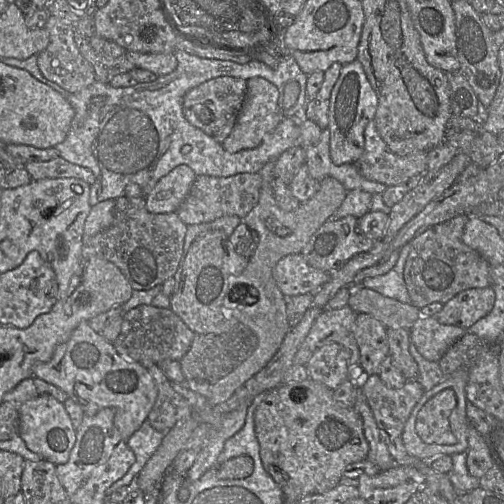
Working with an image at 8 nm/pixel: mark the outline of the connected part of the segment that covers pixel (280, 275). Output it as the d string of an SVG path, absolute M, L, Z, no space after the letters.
M301 253L281 258L273 269L274 279L286 297L314 294L329 279L330 273L311 266Z

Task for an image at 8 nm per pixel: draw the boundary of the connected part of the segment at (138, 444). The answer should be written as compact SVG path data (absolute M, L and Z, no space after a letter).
M146 419L141 427L135 431L127 441L129 448L133 451L136 461L130 467L124 477L113 483L107 490L108 496L114 491L123 486L129 486L133 479L143 469L147 461L156 452L162 440L164 434L155 430Z

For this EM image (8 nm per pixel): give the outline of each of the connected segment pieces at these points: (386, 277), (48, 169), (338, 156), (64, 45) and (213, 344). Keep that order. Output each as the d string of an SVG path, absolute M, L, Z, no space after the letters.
M410 243L400 249L394 267L386 274L365 278L361 286L377 291L383 296L411 304L411 299L404 281L404 266L410 252Z
M61 156L47 161L27 162L25 168L33 180L74 177L90 185L95 182L95 175L89 168L73 164Z
M354 61L342 66L329 103L328 130L330 132L330 158L336 165L356 163L364 151L364 130L374 120L378 106L376 92L372 88L361 63Z
M50 16L45 29L49 34L48 46L37 54L37 65L42 75L70 93L76 93L96 81L95 71L77 48L74 40L75 24Z
M241 322L225 333L195 334L189 350L179 361L181 371L185 380L207 382L213 385L247 359L256 347L257 335Z

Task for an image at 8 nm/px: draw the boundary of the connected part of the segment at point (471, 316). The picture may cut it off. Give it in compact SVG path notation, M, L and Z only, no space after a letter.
M492 286L461 291L434 315L441 324L468 329L493 308L495 292Z

